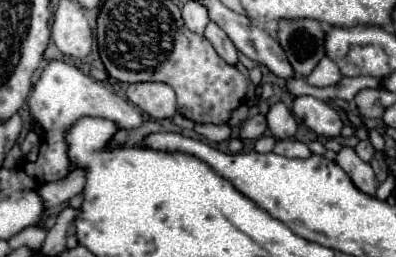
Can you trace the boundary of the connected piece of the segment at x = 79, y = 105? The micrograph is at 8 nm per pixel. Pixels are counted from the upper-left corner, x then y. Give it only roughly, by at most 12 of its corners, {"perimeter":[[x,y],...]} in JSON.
{"perimeter":[[49,61],[29,97],[45,137],[25,173],[39,183],[75,169],[65,135],[81,117],[137,129],[143,115],[103,83]]}

